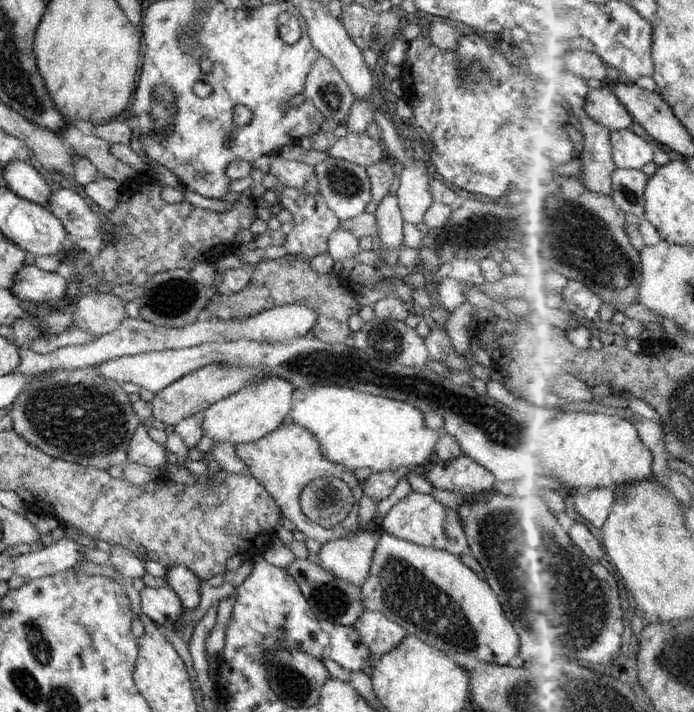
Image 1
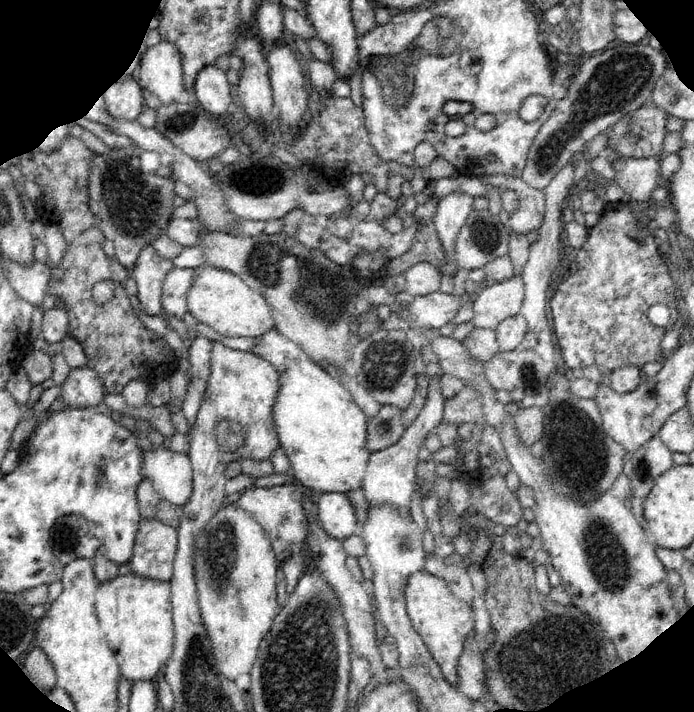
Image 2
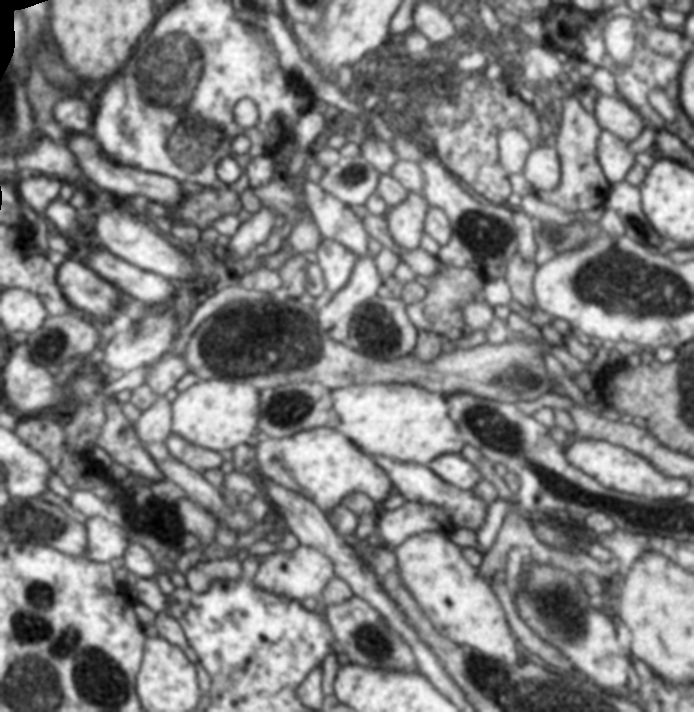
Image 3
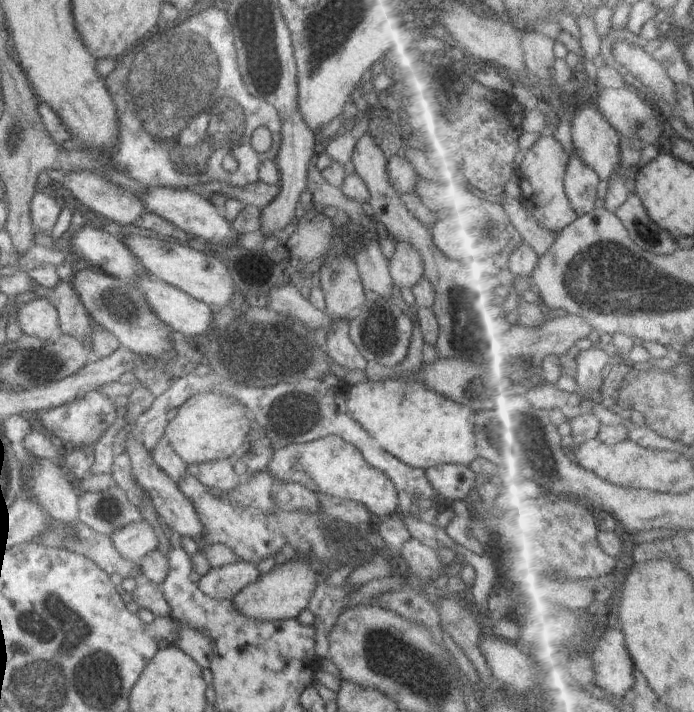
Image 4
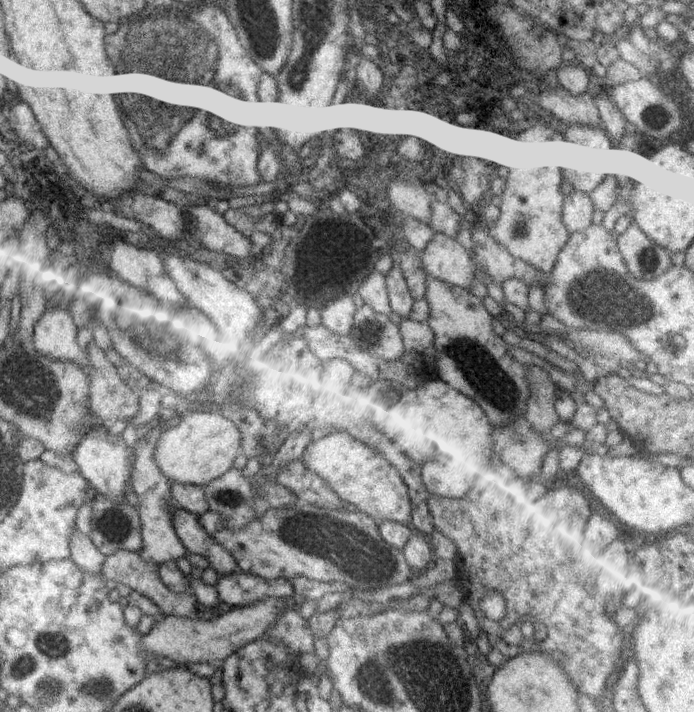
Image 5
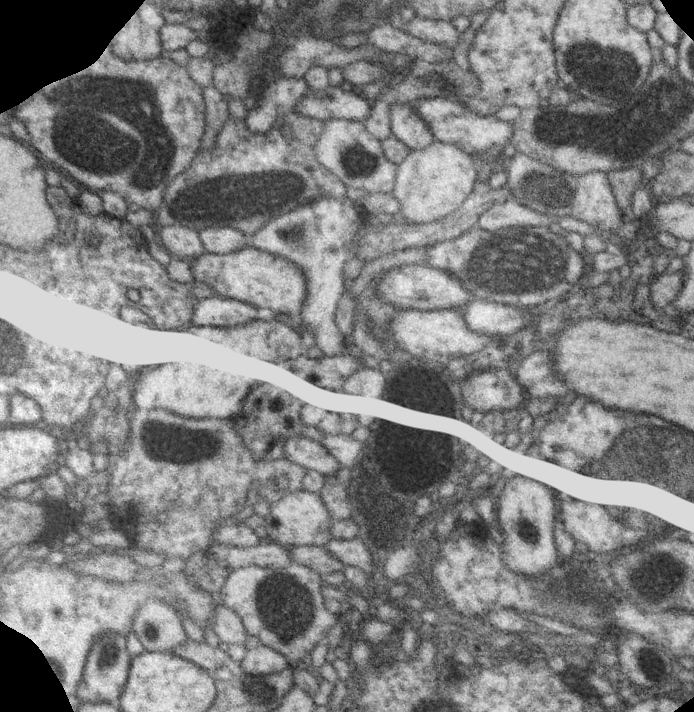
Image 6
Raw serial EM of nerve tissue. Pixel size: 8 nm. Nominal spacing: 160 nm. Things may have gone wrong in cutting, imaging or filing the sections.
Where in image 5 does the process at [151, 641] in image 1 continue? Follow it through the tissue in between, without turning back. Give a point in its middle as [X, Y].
[171, 706]

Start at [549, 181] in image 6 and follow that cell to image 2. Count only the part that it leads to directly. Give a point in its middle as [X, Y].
[161, 72]

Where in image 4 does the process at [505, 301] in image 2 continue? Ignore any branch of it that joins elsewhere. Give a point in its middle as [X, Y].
[407, 269]

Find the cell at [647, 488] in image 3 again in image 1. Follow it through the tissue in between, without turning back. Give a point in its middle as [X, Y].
[585, 451]

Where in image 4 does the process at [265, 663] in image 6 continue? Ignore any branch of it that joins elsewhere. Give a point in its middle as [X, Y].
[595, 141]

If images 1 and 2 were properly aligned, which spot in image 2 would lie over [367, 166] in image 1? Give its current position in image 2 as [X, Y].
[508, 241]

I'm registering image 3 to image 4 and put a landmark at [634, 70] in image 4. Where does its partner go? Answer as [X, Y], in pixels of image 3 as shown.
[636, 76]

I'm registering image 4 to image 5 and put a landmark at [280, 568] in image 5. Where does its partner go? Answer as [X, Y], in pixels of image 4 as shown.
[277, 562]

